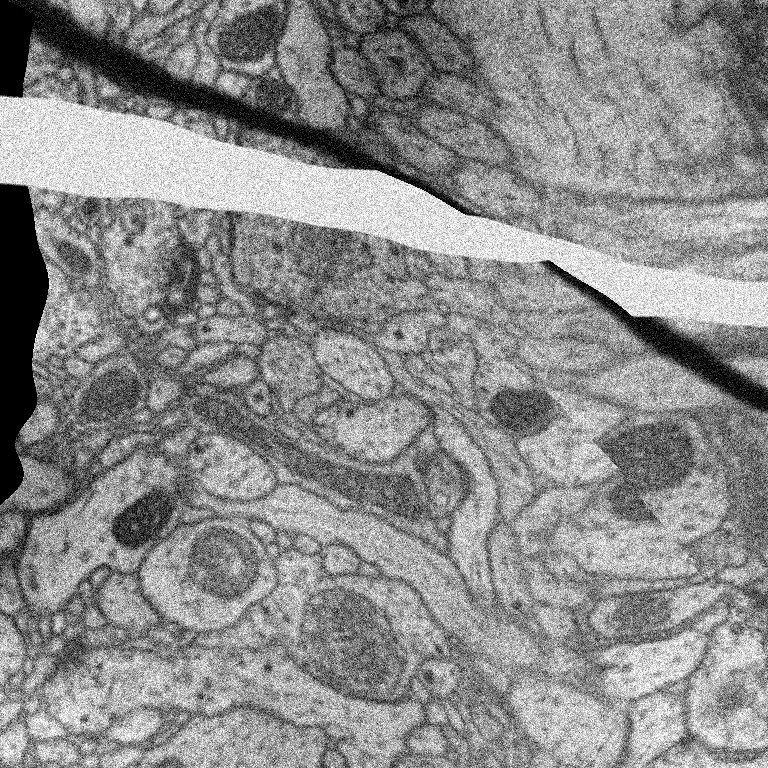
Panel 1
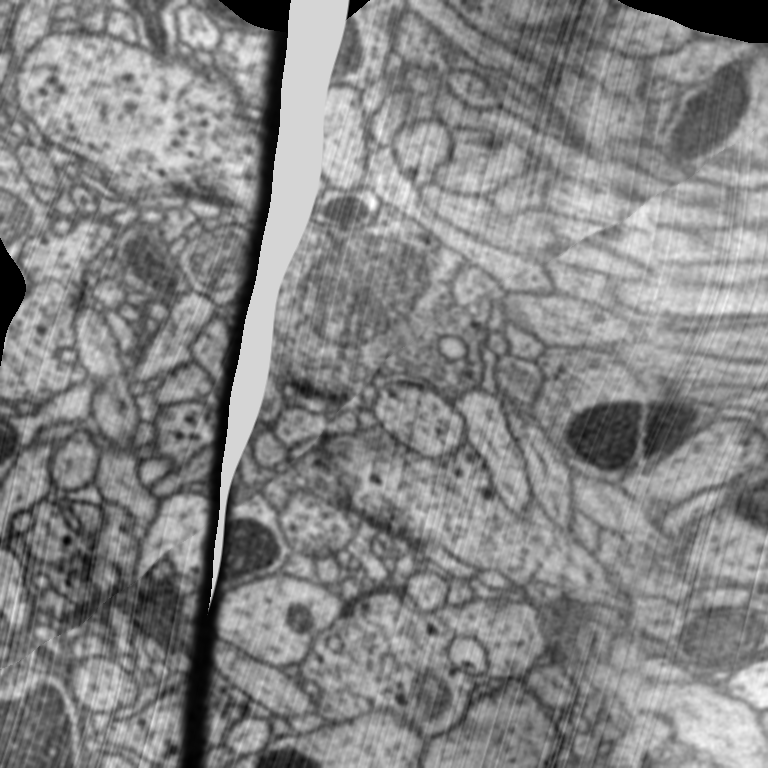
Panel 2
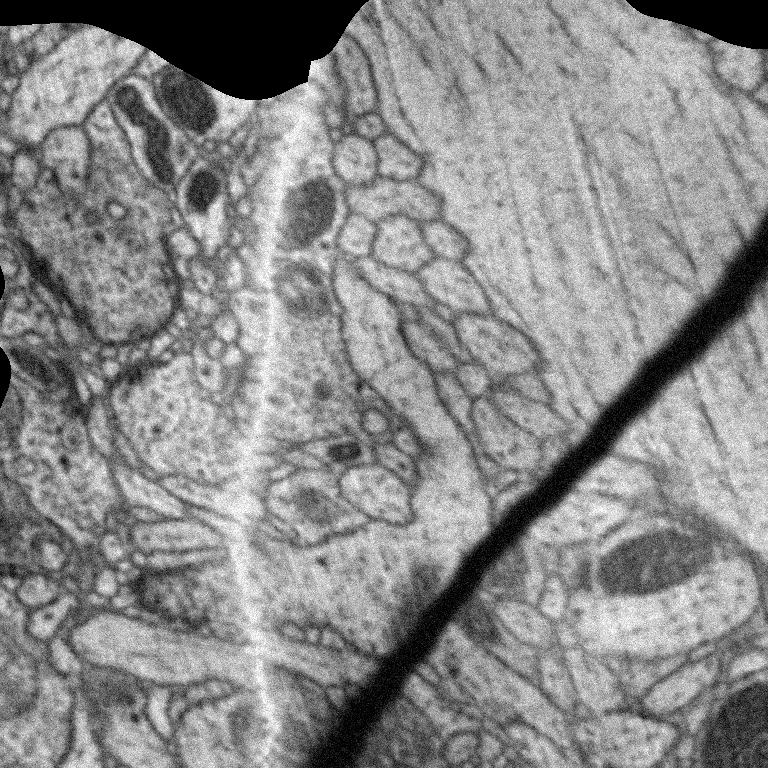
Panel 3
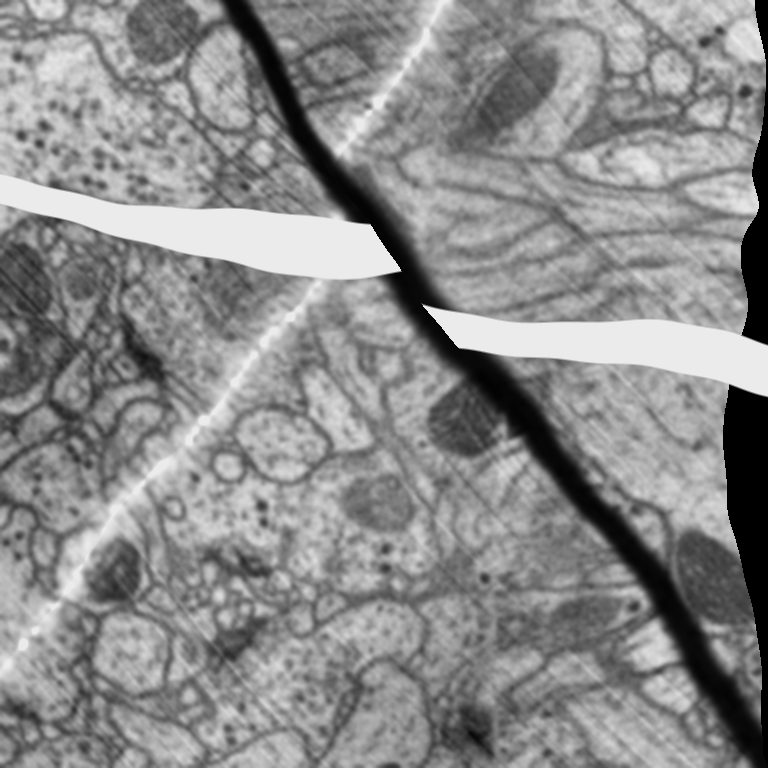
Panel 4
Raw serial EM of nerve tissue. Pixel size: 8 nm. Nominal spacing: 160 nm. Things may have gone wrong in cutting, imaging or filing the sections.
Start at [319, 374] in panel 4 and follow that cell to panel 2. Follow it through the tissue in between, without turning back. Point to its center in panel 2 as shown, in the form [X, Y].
[486, 430]

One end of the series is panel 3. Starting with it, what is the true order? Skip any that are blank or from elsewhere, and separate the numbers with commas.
3, 1, 2, 4

